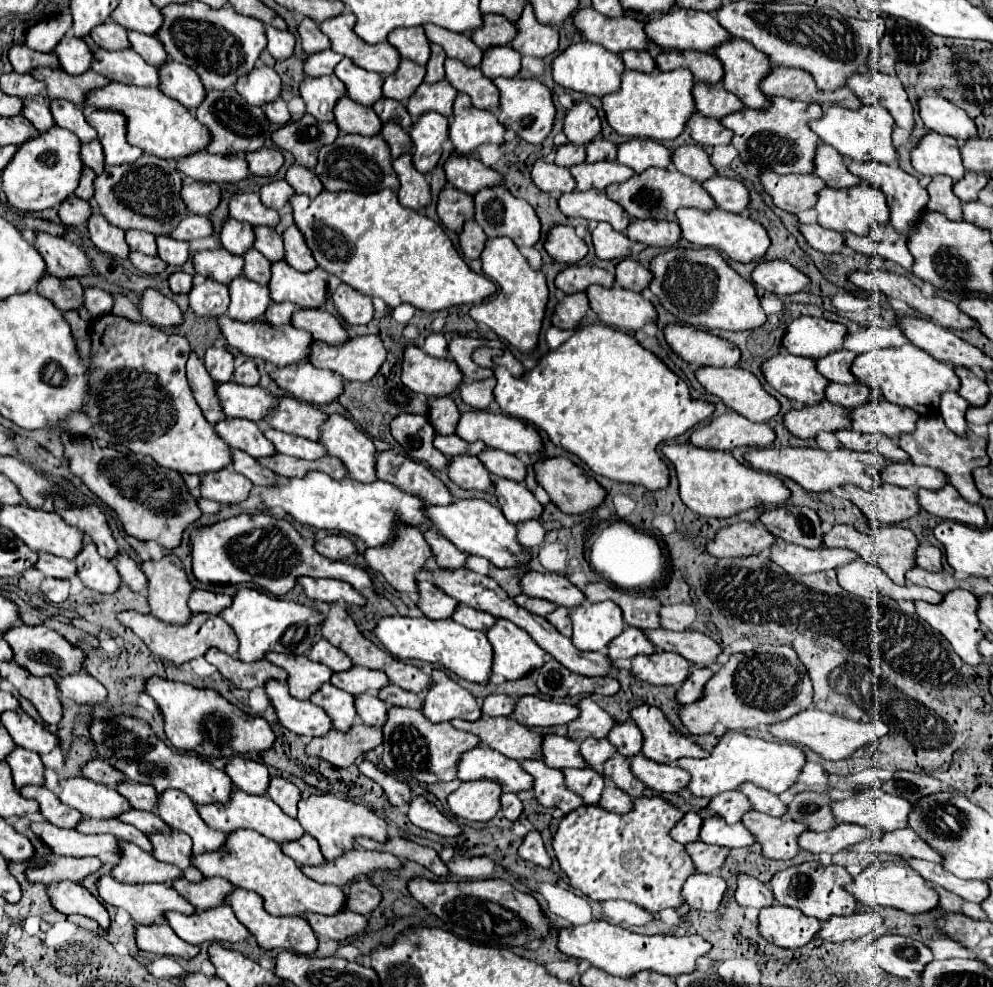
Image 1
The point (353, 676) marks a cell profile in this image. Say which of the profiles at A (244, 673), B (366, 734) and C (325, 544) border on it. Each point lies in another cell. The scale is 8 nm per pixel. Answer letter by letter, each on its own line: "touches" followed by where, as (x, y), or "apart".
A: apart
B: apart
C: apart

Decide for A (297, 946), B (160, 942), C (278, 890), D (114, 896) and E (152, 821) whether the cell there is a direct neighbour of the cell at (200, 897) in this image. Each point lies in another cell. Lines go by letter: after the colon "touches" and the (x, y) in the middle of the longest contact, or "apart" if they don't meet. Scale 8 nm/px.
A: touches (227, 894)
B: apart
C: touches (222, 877)
D: touches (181, 895)
E: apart

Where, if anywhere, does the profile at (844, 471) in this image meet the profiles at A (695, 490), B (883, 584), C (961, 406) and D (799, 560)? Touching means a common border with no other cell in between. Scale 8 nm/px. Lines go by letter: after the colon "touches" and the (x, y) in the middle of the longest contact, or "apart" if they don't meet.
A: touches (764, 471)
B: apart
C: apart
D: apart

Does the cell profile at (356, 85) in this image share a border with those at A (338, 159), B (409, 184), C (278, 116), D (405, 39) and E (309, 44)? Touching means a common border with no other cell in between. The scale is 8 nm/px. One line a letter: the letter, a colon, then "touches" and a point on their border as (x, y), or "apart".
A: apart
B: apart
C: apart
D: apart
E: apart

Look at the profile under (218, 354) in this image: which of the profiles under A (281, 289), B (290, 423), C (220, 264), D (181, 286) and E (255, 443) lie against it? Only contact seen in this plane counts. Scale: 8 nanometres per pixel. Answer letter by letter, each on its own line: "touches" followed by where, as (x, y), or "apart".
A: apart
B: apart
C: apart
D: apart
E: apart

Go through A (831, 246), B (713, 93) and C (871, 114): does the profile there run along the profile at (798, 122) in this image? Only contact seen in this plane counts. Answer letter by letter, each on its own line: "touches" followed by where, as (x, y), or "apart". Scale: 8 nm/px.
A: apart
B: touches (731, 113)
C: touches (811, 129)

